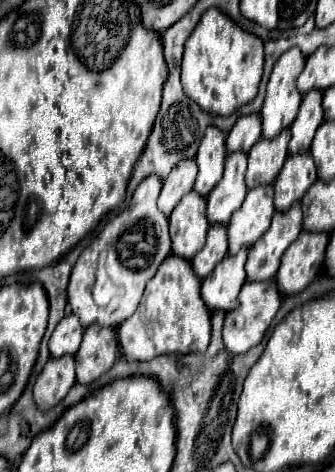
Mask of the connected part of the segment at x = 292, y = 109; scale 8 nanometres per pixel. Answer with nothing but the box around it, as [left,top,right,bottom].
[261,48,305,138]

